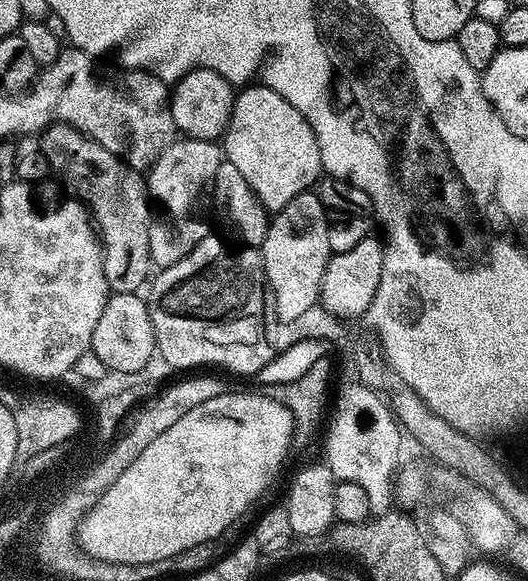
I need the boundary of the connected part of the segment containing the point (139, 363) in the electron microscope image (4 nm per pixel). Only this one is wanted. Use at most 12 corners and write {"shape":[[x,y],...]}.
{"shape":[[111,293],[90,352],[114,373],[156,356],[139,293]]}

